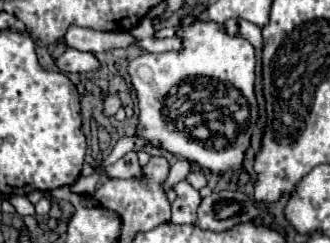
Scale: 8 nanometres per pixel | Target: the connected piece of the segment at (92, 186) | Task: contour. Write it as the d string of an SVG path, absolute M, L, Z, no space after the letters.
M96 171L93 176L84 177L80 176L71 186L70 189L73 193L92 194L96 190L96 183L99 181L101 172Z

